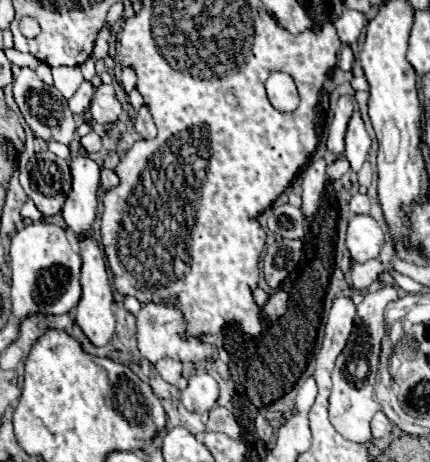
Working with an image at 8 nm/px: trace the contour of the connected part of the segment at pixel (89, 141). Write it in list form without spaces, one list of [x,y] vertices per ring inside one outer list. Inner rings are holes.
[[[88,133],[86,137],[82,137],[82,147],[88,151],[88,153],[94,153],[94,151],[100,151],[102,149],[102,141],[100,141],[100,135],[98,133]]]

